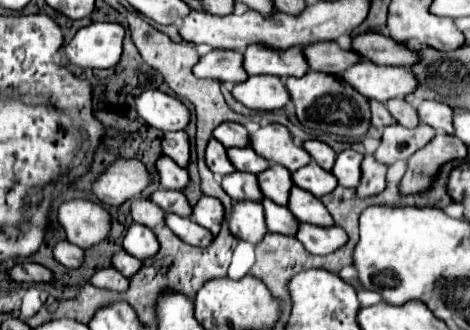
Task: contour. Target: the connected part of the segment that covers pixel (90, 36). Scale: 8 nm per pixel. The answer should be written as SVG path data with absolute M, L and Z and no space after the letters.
M91 23L65 45L65 55L81 69L109 69L121 57L123 37L125 29L119 23Z

